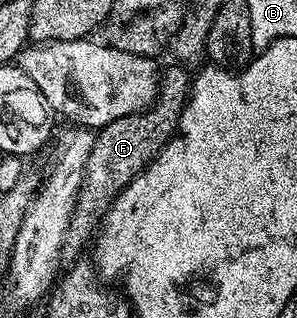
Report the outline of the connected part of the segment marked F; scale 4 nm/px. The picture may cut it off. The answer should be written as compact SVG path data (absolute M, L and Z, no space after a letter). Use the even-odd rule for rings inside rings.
M175 65L161 73L160 93L147 110L140 114L119 117L118 120L111 121L95 133L92 150L87 158L83 183L65 232L63 257L78 255L87 240L89 243L113 199L128 186L130 180L136 178L148 166L157 152L179 129L180 114L184 110L190 74L184 71L187 69L183 65Z

